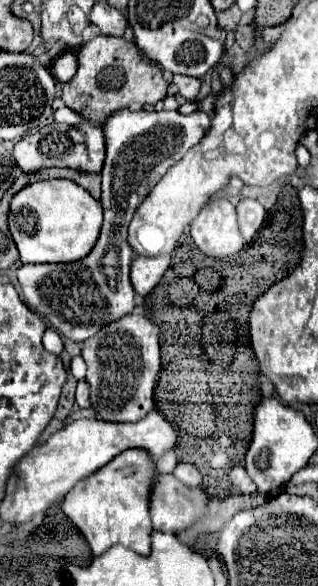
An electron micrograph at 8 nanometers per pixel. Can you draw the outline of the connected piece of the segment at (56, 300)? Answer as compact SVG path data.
M154 108L118 110L100 124L106 136L106 162L102 170L104 226L92 252L72 264L26 264L18 268L18 282L24 302L60 336L84 342L108 322L134 310L134 288L130 284L130 264L134 252L128 244L128 224L138 204L148 196L166 170L200 142L210 128L210 116L196 110L188 116L180 112L156 112Z

